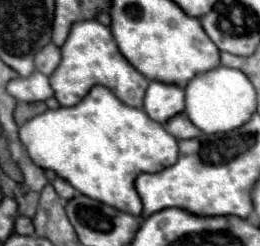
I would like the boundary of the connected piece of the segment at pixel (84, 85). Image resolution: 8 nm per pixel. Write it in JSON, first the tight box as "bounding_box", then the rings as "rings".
{"bounding_box":[49,20,149,108],"rings":[[[85,20],[85,22],[73,24],[67,42],[61,48],[61,54],[63,54],[63,60],[49,78],[55,90],[55,98],[59,100],[61,106],[79,104],[93,86],[101,84],[109,88],[123,104],[133,108],[143,108],[143,96],[149,86],[149,80],[123,58],[111,30],[103,26],[101,22]]]}

